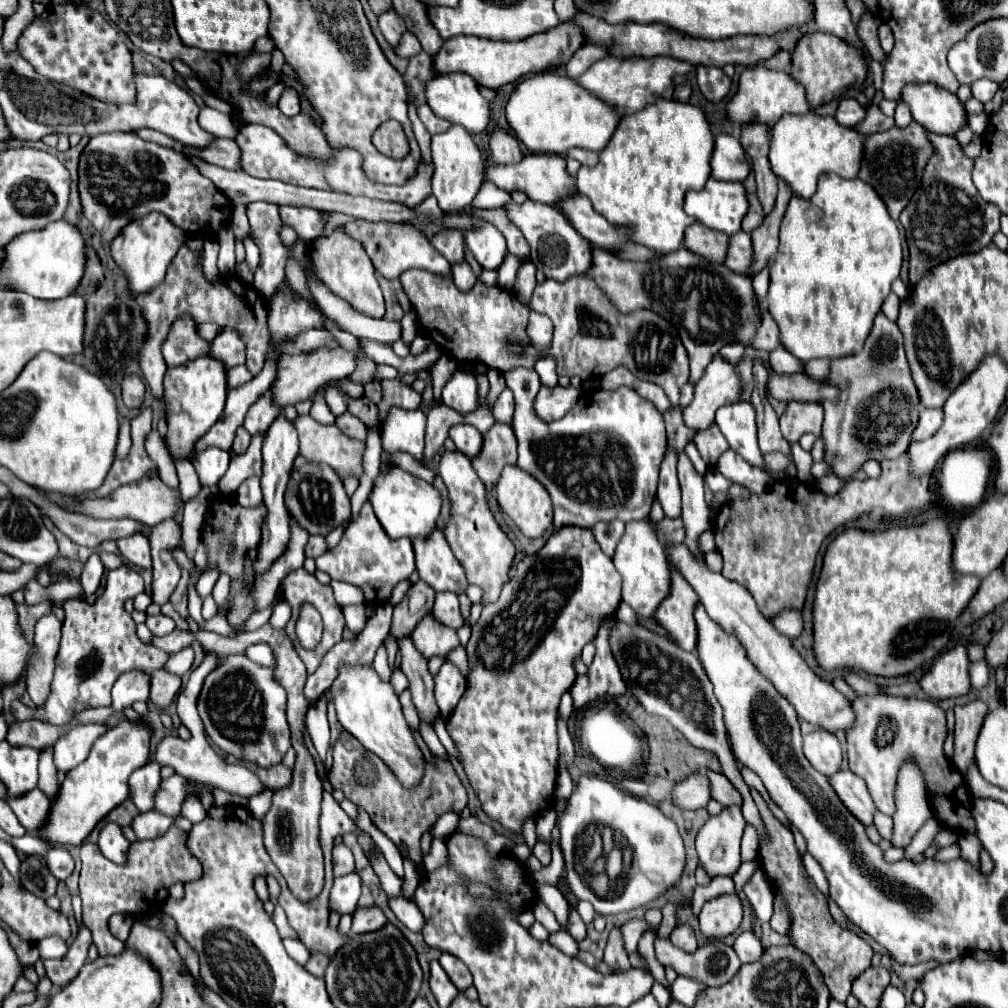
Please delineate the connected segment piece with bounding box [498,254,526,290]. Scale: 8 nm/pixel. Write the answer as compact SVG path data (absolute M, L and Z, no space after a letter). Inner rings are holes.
M508 254L506 260L504 260L504 264L502 264L500 270L498 270L498 286L500 286L500 288L506 288L506 290L512 290L516 272L518 272L518 268L520 268L524 262L526 262L524 258L514 258L514 254Z

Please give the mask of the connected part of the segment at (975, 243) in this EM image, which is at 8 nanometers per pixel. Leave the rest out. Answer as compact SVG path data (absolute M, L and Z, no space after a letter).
M928 136L936 150L928 160L926 172L922 176L922 186L916 190L916 194L900 214L900 222L906 230L910 248L912 286L916 286L926 272L944 264L946 260L960 254L980 252L1000 230L1000 210L996 210L992 202L984 202L972 182L974 160L962 154L960 144L954 136Z

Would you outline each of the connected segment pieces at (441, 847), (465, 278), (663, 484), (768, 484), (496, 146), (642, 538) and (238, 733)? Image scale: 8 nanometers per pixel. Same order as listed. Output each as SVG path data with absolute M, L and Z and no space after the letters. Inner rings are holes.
M435 838L432 841L430 852L423 857L423 864L427 872L448 864L448 851L445 840Z
M464 262L464 264L454 264L454 266L452 266L452 278L454 278L456 288L460 288L462 292L464 292L464 290L470 290L470 288L478 282L478 278L474 276L474 272L472 272L472 268L470 268L468 262Z
M668 448L660 468L660 482L658 482L658 502L662 504L666 516L678 518L680 516L680 484L676 476L676 450Z
M726 450L720 456L716 469L733 483L746 485L755 494L769 490L774 484L774 480L764 470L748 464L734 450Z
M502 130L492 134L490 150L492 150L492 160L496 164L516 164L522 160L522 152L516 138Z
M650 520L628 522L626 532L620 538L614 554L614 566L622 576L622 600L642 618L650 618L658 604L670 592L670 574L668 574L668 560L664 548L660 546L656 532Z
M244 654L226 656L224 662L208 674L198 700L198 712L212 742L238 760L250 760L270 768L278 764L290 748L286 692L272 678L270 668L248 660Z

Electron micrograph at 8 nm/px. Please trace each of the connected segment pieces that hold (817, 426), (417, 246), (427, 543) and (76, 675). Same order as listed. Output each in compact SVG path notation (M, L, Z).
M788 402L782 414L782 434L792 444L806 432L814 436L822 436L822 420L824 410L820 404L806 404L806 402Z
M352 220L346 226L346 232L364 244L374 268L384 278L398 278L402 272L410 268L424 268L434 274L450 276L450 262L432 250L430 238L420 232L412 222L370 222L370 220Z
M434 530L426 540L414 538L412 544L416 552L416 570L420 574L420 580L430 584L436 592L454 592L454 594L466 592L472 604L482 602L482 594L476 594L482 592L482 588L474 584L468 588L464 568L452 554L440 530Z
M120 566L108 572L108 586L104 594L94 602L86 604L82 600L64 602L64 626L60 652L56 656L56 672L52 680L52 692L42 708L30 710L20 700L12 702L12 714L16 720L42 720L48 724L66 724L70 718L86 708L110 706L110 690L120 674L128 670L142 670L150 676L150 702L160 710L166 710L178 696L182 688L182 678L166 670L168 654L156 646L146 646L136 636L136 624L132 616L124 610L128 598L144 592L144 582L140 574L130 566Z

